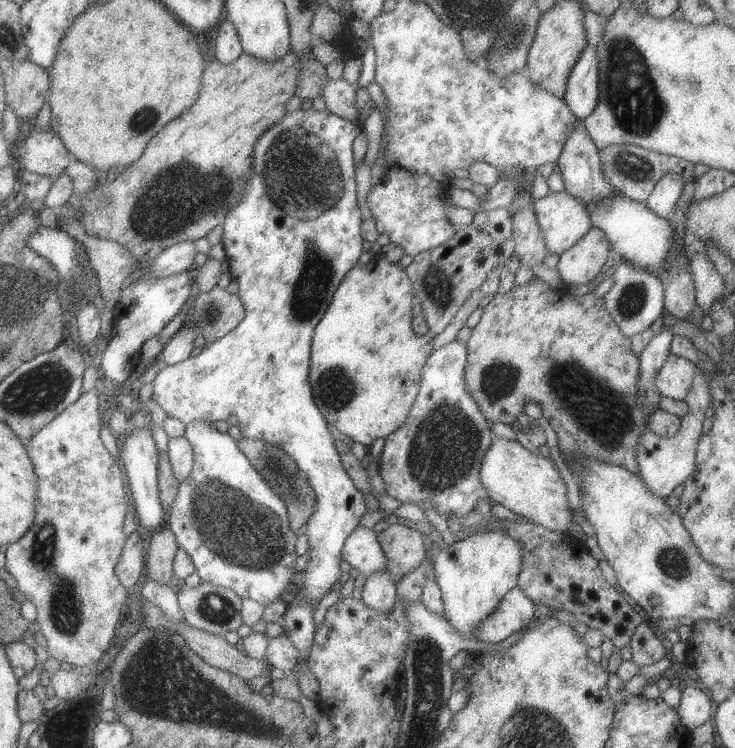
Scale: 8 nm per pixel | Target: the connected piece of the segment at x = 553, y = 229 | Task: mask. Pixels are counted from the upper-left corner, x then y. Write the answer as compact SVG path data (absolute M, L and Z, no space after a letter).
M550 192L546 197L534 200L534 204L550 253L560 256L593 228L587 206L568 192Z

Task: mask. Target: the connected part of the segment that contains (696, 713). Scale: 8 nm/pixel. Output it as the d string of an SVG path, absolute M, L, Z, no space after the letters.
M687 686L682 692L679 715L682 725L690 732L712 718L712 699L706 689Z

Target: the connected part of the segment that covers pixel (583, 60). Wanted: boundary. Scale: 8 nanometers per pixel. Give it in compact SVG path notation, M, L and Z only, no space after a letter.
M588 44L576 62L567 83L564 101L580 121L584 121L598 107L600 76L597 48Z

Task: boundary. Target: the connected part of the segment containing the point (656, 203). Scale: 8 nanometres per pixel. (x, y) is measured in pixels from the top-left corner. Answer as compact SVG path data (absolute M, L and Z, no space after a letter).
M666 174L644 202L645 206L657 216L668 220L679 202L685 184L684 179L679 175Z

